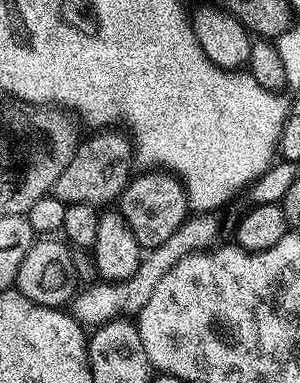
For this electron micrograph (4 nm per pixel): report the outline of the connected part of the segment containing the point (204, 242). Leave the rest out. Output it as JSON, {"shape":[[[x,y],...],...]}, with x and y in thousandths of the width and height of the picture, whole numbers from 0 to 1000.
{"shape":[[[663,551],[627,564],[623,574],[603,582],[603,593],[590,593],[590,603],[577,603],[577,614],[563,614],[563,624],[537,634],[537,645],[500,653],[480,668],[457,708],[443,708],[430,728],[413,734],[333,731],[320,742],[267,752],[230,789],[237,825],[280,854],[327,854],[367,838],[447,830],[483,802],[483,791],[497,791],[510,757],[523,752],[523,739],[537,739],[537,728],[550,728],[550,718],[563,718],[563,708],[590,697],[603,676],[647,661],[720,648],[733,621],[727,624],[730,577],[717,567],[727,564],[703,551]]]}

